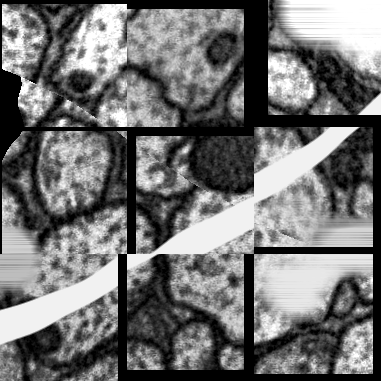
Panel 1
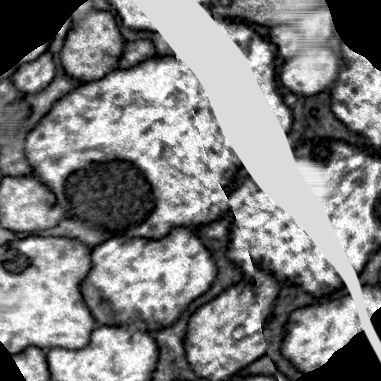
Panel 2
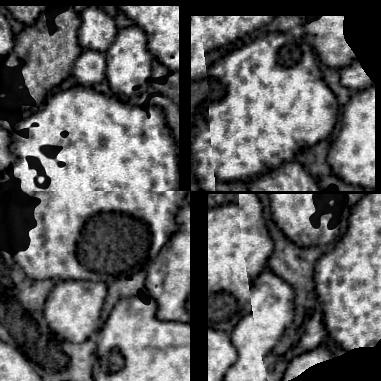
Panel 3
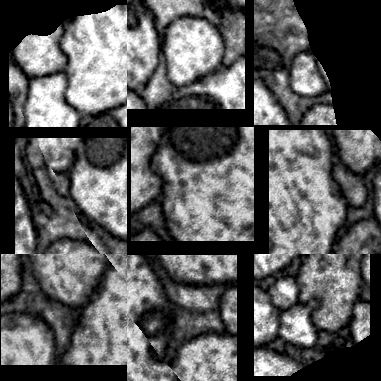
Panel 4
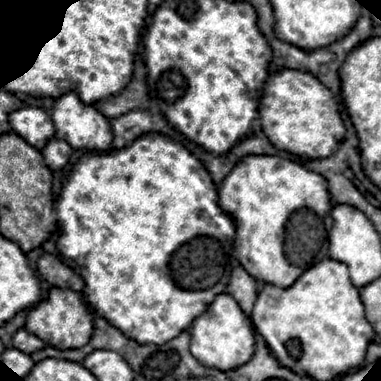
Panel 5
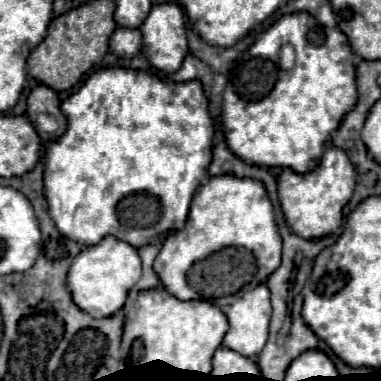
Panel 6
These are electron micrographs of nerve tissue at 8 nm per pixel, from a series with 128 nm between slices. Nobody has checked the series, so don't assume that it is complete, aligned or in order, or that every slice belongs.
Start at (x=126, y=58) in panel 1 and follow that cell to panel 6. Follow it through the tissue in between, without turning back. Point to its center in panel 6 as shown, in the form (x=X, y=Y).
(x=250, y=316)

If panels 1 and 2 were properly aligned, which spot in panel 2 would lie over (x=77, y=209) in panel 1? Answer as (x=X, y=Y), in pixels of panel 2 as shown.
(x=261, y=270)

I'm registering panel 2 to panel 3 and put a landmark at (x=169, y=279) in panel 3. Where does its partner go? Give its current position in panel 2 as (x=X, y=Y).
(x=111, y=263)

